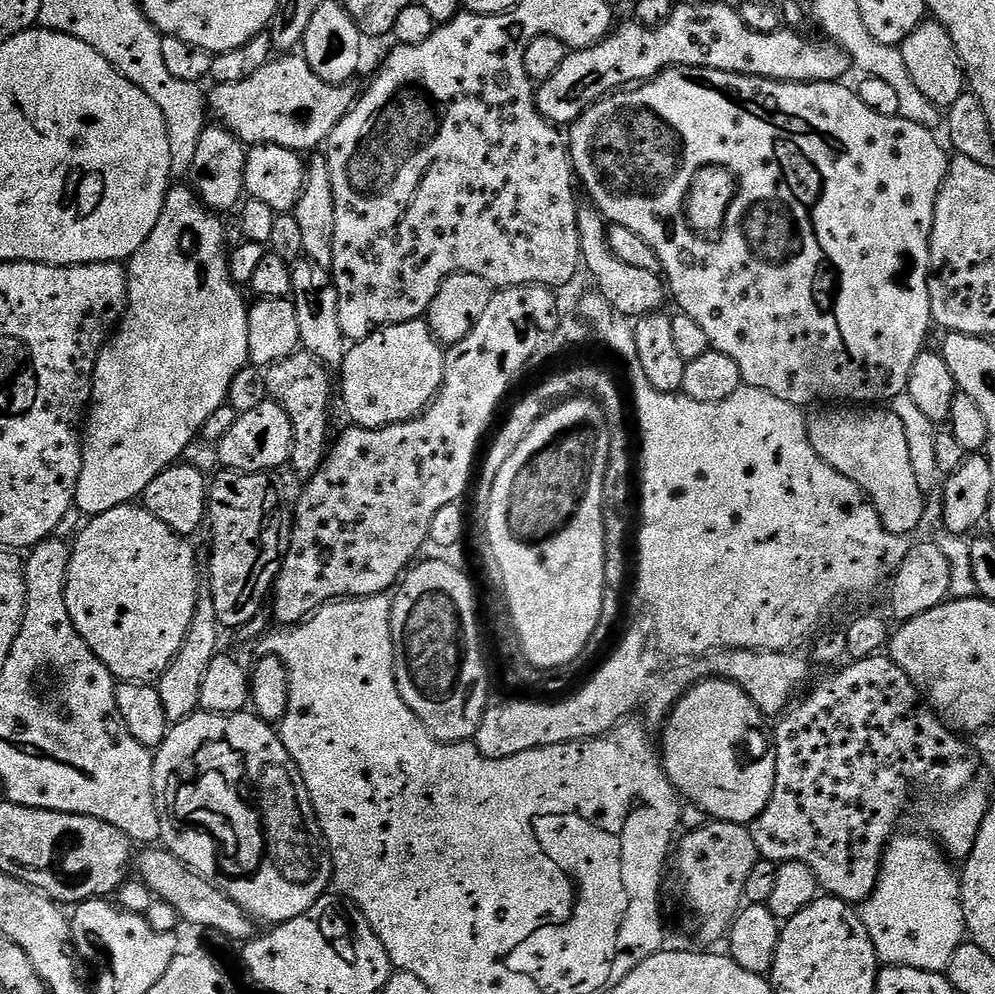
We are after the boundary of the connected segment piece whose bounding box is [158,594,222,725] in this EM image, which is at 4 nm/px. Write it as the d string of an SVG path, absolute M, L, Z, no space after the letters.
M201 595L200 601L196 603L194 618L190 622L190 630L186 634L178 654L172 659L167 670L158 678L162 710L166 710L169 725L182 722L200 711L202 681L206 679L206 669L210 666L210 662L214 662L214 658L221 651L220 635L222 635L222 629L218 622L218 610L214 610L211 595Z

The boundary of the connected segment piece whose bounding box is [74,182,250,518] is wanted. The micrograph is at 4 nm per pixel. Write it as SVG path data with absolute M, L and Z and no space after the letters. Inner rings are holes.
M180 182L169 187L168 197L162 206L162 214L158 218L158 226L150 230L150 238L138 246L131 260L127 261L126 271L128 273L128 307L124 315L113 331L109 341L98 354L98 362L92 379L92 402L86 413L86 427L82 432L82 470L78 474L78 486L76 487L76 499L74 501L75 511L85 512L85 517L101 516L106 510L121 508L124 504L132 504L143 497L146 486L162 474L162 470L171 468L173 464L181 459L180 456L198 437L203 433L208 419L223 404L228 403L228 391L234 382L234 378L242 369L249 367L250 361L248 351L250 350L250 330L248 329L249 305L244 304L244 296L238 285L232 281L228 258L230 255L230 244L224 241L224 224L219 215L211 208L205 208L200 197L187 183Z

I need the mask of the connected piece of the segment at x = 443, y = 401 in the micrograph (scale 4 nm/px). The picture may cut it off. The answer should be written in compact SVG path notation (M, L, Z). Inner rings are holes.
M527 284L526 286L514 286L513 288L501 288L499 291L493 295L492 301L490 302L490 306L486 306L486 310L482 313L482 318L478 318L478 322L473 326L470 330L470 334L466 334L466 338L462 338L459 340L457 344L451 345L444 353L444 381L442 382L442 386L440 387L440 393L436 395L432 399L431 404L428 405L427 408L424 409L420 415L415 416L412 420L407 420L406 422L398 422L397 424L391 424L390 426L386 426L385 428L358 428L355 426L348 426L348 429L345 430L344 433L341 434L340 437L335 437L334 443L329 447L328 454L325 456L324 461L322 462L322 466L313 476L311 476L308 481L303 485L304 489L300 492L300 497L295 497L294 500L294 515L292 518L292 537L290 538L290 546L288 547L288 553L284 556L284 565L282 566L282 570L278 574L278 578L276 579L276 583L272 586L272 591L270 593L270 608L272 604L272 612L271 615L274 617L276 615L275 623L280 626L295 626L297 624L303 624L305 620L308 619L309 616L312 615L313 612L317 612L324 604L331 604L333 600L339 600L341 598L351 598L353 596L382 596L385 595L389 590L395 589L397 587L398 581L403 577L404 573L408 571L409 568L413 567L416 555L419 554L420 551L423 550L424 544L429 543L428 535L430 534L430 522L434 522L434 518L438 515L438 510L442 510L442 506L450 506L451 504L455 504L457 502L463 501L465 498L464 491L468 488L468 483L473 483L474 480L474 469L478 464L478 456L476 460L476 451L480 448L480 439L484 436L484 431L487 430L488 427L491 429L493 427L492 419L496 416L496 411L500 408L500 403L504 400L504 395L507 394L508 391L512 388L512 383L515 382L516 379L519 378L520 375L524 372L524 367L527 366L528 363L533 363L536 360L536 352L539 350L541 344L543 344L544 339L550 335L556 328L556 325L559 324L560 318L562 315L562 309L556 305L556 296L557 293L553 291L551 288L547 288L544 284Z

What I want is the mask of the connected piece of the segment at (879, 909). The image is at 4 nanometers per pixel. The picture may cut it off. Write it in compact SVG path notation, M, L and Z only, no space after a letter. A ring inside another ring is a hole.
M897 834L889 840L888 847L884 849L880 883L876 891L859 905L858 911L870 934L870 942L874 942L876 955L885 965L947 973L954 950L958 950L958 946L966 940L960 872L939 843L924 836Z

